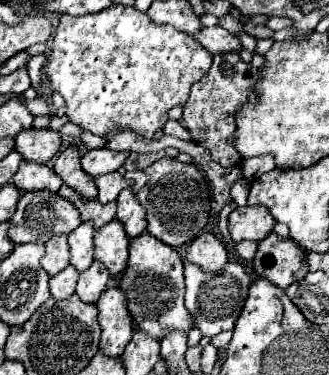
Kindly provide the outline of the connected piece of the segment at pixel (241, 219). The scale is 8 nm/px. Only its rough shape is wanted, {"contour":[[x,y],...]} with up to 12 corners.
{"contour":[[266,206],[230,214],[234,242],[264,240],[276,226]]}

